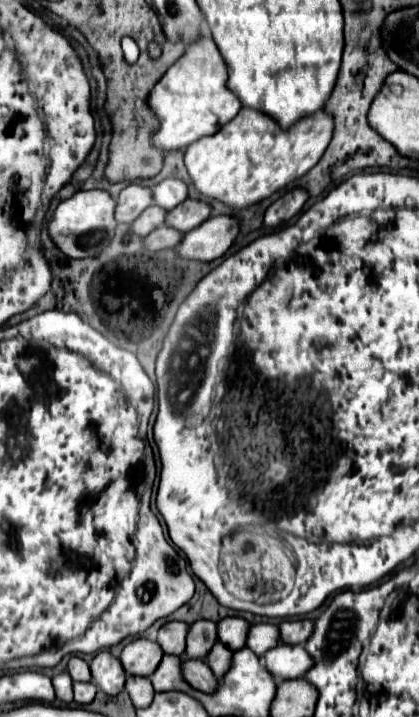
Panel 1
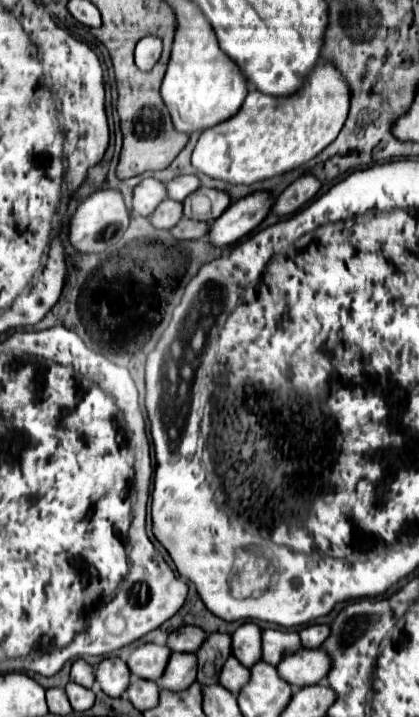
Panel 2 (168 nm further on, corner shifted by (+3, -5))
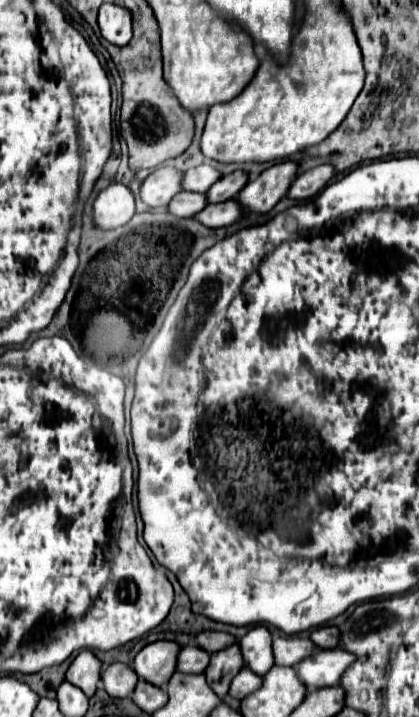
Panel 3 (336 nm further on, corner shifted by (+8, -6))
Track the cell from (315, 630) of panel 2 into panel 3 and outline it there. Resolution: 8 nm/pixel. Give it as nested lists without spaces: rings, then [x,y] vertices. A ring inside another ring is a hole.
[[[323,626],[311,632],[311,640],[319,648],[337,648],[339,646],[339,630],[335,626]]]

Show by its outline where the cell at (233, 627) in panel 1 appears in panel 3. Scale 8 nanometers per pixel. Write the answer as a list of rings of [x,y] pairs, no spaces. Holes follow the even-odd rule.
[[[253,626],[241,640],[239,648],[243,654],[243,662],[249,670],[263,676],[273,666],[271,654],[271,632],[265,626]]]

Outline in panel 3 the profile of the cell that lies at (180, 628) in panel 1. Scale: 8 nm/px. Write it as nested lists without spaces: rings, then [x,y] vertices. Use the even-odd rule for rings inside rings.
[[[199,632],[199,634],[195,634],[195,644],[201,650],[207,650],[209,654],[215,650],[221,650],[223,646],[229,646],[233,642],[237,642],[237,640],[225,632]]]

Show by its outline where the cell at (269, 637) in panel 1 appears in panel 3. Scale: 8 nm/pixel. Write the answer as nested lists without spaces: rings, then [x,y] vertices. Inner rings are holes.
[[[287,636],[273,640],[273,658],[275,666],[295,666],[309,654],[313,654],[315,644],[309,638]]]

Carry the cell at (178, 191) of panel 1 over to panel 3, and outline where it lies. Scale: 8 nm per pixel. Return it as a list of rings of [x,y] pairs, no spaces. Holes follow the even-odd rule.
[[[197,166],[197,168],[189,168],[183,174],[183,190],[189,192],[207,192],[215,182],[219,180],[217,170],[213,170],[211,166]]]

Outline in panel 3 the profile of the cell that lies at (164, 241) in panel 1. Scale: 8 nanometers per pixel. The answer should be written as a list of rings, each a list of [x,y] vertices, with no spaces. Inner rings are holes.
[[[227,200],[215,206],[207,206],[203,208],[199,214],[193,216],[193,220],[197,220],[199,224],[207,226],[207,228],[223,228],[233,224],[235,220],[239,220],[239,208],[235,206],[235,200]]]

